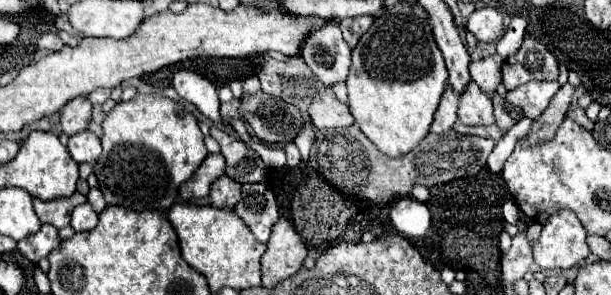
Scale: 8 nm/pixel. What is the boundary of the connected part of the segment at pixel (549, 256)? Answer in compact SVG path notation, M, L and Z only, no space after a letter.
M559 210L559 212L551 214L547 218L547 222L543 224L543 230L541 230L537 242L533 244L535 262L543 270L565 270L565 268L571 268L571 266L583 262L589 256L585 236L587 236L587 230L583 228L579 218L571 210Z

